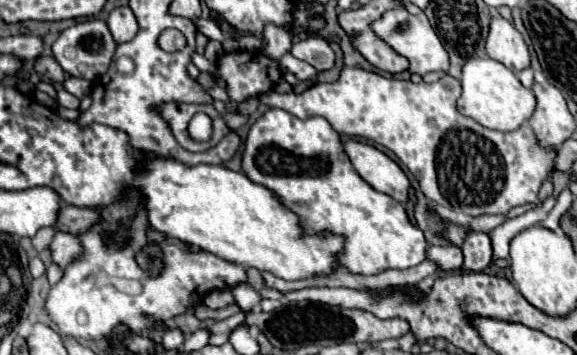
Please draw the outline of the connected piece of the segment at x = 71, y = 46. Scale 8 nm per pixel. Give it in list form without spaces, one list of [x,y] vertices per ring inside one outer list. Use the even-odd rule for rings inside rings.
[[[86,20],[86,22],[74,24],[74,26],[66,28],[58,36],[58,40],[52,44],[54,58],[64,68],[64,72],[68,72],[76,78],[86,78],[90,82],[104,76],[104,72],[108,70],[110,60],[114,56],[114,48],[116,48],[116,42],[110,34],[106,22],[102,22],[102,20]]]

